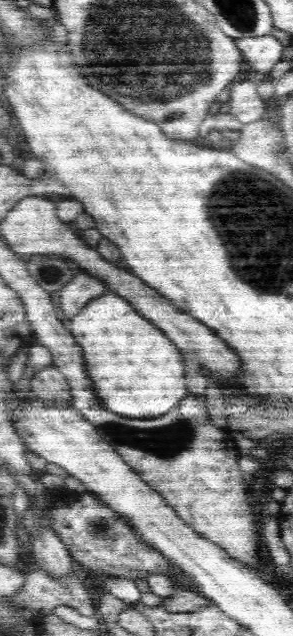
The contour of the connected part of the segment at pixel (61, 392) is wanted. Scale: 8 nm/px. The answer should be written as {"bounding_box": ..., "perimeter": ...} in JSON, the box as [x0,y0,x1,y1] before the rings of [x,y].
{"bounding_box":[30,367,71,402],"perimeter":[[[47,367],[40,370],[30,382],[30,388],[46,398],[58,399],[58,402],[71,402],[70,385],[66,375],[58,367]]]}

